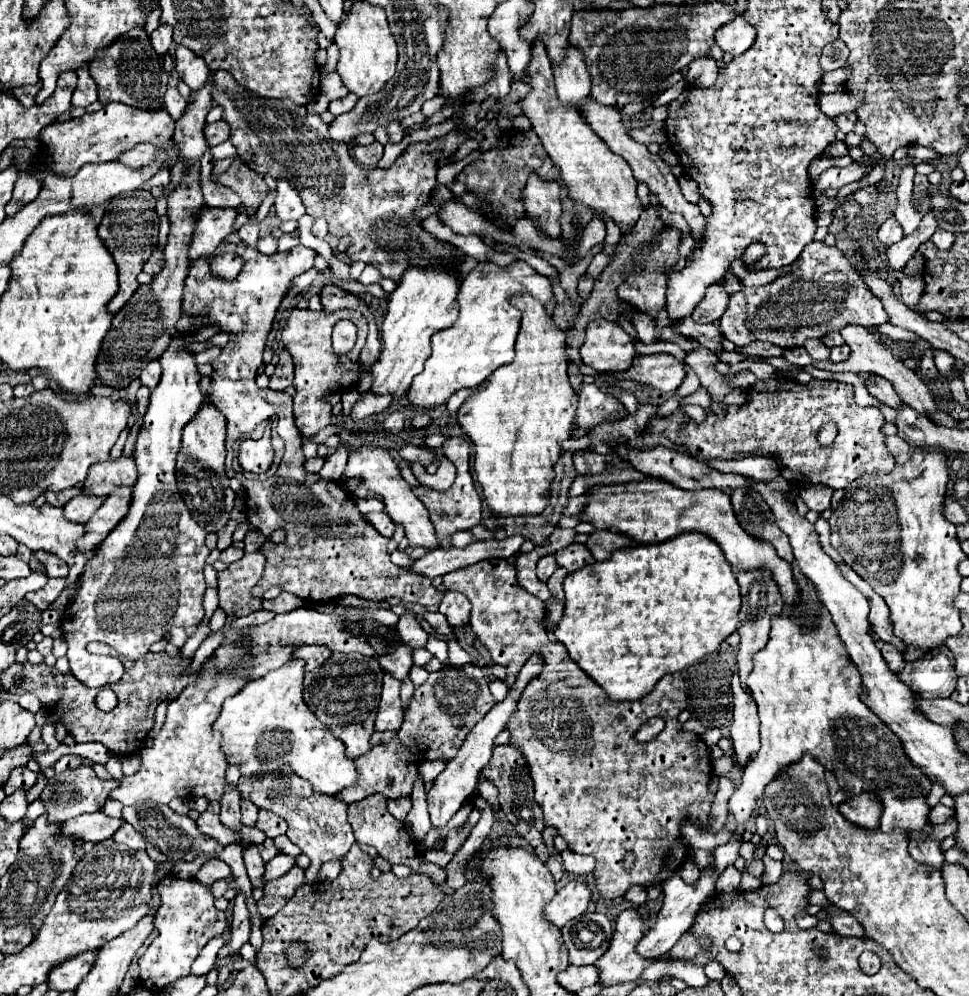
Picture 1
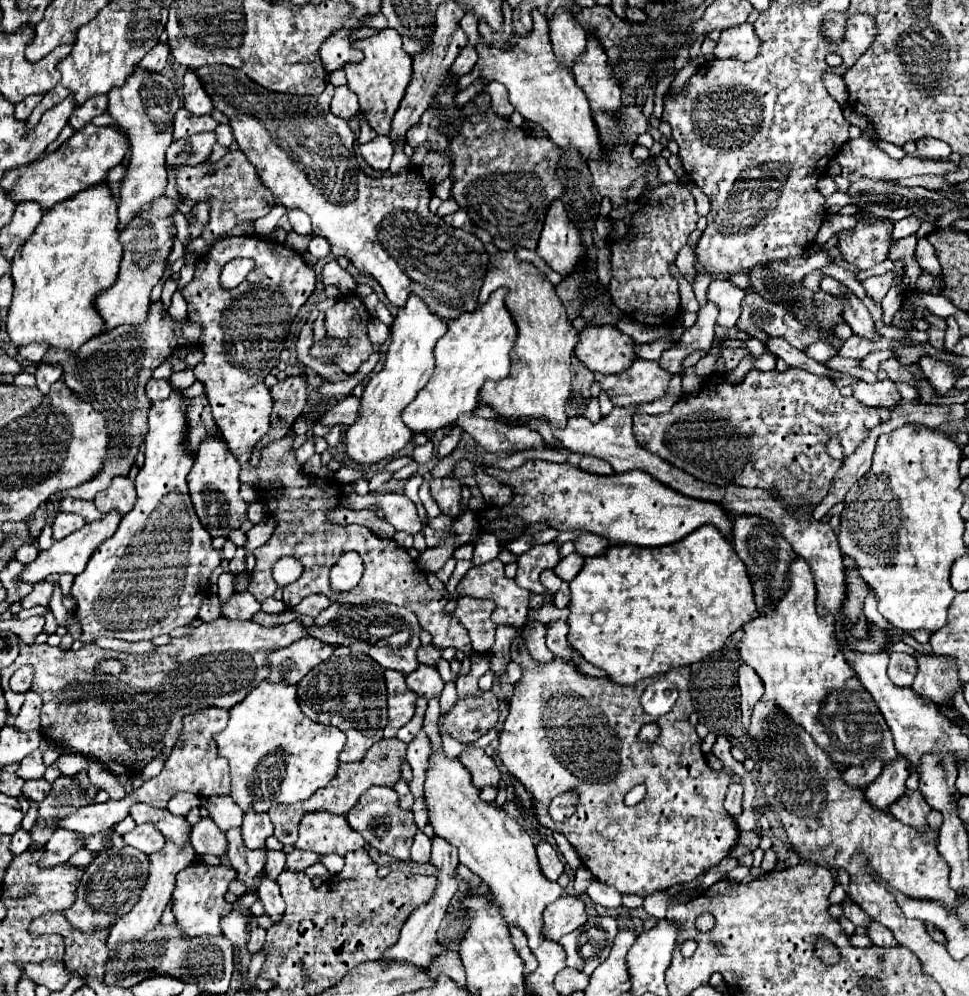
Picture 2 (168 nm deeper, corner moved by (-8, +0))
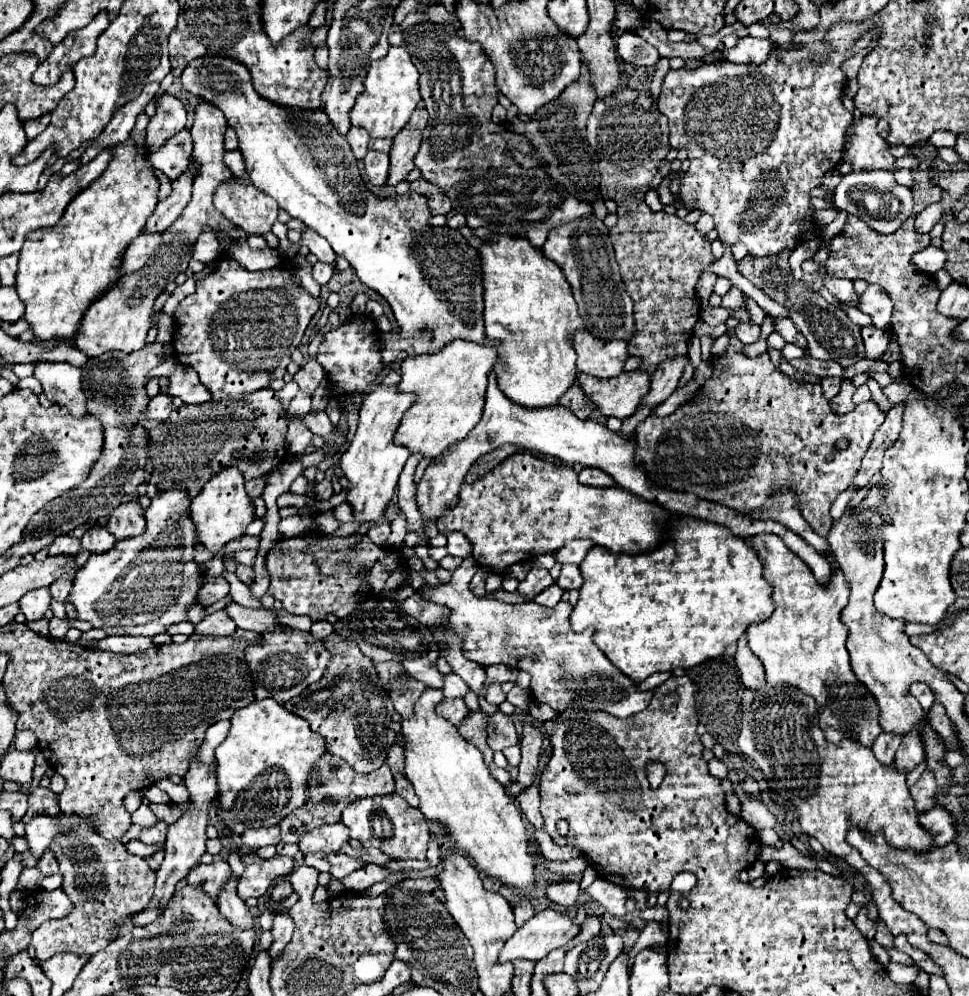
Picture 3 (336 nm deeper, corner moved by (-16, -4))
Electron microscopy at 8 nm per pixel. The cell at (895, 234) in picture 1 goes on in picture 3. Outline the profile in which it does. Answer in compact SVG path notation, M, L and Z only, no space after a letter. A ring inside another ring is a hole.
M934 203L934 205L928 205L918 217L916 217L916 231L918 233L930 233L932 227L942 219L942 205L940 203Z

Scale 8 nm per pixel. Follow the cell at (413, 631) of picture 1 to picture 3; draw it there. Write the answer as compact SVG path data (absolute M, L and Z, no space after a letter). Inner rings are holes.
M450 673L450 675L444 675L442 691L444 691L444 697L448 697L448 699L462 699L470 691L470 687L456 673Z

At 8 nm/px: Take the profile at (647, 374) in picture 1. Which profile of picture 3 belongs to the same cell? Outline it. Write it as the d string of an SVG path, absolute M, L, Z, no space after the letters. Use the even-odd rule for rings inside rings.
M640 369L612 379L598 379L578 373L576 381L600 415L618 419L630 417L638 409L642 397L650 391L650 375Z

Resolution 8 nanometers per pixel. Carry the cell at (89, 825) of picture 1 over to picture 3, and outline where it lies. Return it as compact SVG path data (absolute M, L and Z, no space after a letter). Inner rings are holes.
M50 851L44 853L44 857L38 861L36 867L40 869L40 873L42 873L44 877L58 873L58 863L56 863L56 859L54 859L54 853L50 853Z

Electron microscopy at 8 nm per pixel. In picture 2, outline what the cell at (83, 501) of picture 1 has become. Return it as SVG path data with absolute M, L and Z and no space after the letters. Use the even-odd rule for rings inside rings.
M58 513L58 515L56 515L56 521L54 521L54 525L52 525L52 529L54 529L54 539L60 541L62 537L68 537L70 533L78 531L84 523L86 523L84 517L76 515L76 513Z

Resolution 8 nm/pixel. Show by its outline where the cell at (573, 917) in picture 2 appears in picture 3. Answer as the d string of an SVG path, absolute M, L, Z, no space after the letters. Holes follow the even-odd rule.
M552 909L536 913L528 919L514 935L506 941L500 951L500 963L514 959L540 961L550 951L564 947L570 939L576 937L580 927L572 923L572 919L564 913L556 913Z

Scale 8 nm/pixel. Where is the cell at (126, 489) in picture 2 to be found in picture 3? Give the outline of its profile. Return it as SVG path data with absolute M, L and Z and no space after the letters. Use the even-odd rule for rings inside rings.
M122 503L112 511L112 519L106 529L114 535L116 541L124 541L128 537L144 533L146 521L142 515L142 507L138 503Z

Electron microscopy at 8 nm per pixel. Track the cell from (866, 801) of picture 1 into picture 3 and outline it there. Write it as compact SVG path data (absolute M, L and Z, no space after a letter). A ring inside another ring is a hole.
M906 733L896 751L894 765L900 769L900 773L910 773L920 761L924 761L924 743L920 741L920 733Z

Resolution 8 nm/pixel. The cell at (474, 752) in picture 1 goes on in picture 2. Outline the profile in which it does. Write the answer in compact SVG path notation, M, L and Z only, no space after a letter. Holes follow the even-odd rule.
M432 837L432 859L430 859L432 865L438 867L438 885L436 885L436 893L434 897L424 903L422 907L418 907L412 917L408 917L408 921L404 923L402 927L402 935L400 935L400 941L392 947L386 949L384 953L384 959L386 961L410 961L410 963L416 963L416 965L424 965L428 967L432 963L434 957L438 957L442 953L442 945L438 941L438 929L448 913L448 903L452 899L452 895L456 893L458 889L458 879L454 875L454 869L458 865L458 853L456 853L456 847L454 845L448 845L448 841L444 841L442 837Z

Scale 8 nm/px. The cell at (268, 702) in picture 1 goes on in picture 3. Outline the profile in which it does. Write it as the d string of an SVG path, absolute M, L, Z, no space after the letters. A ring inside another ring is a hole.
M274 699L254 701L230 717L230 731L222 745L216 747L216 775L218 775L218 803L220 813L218 817L222 823L234 833L240 835L248 827L270 827L278 825L288 813L302 807L306 803L306 777L312 771L312 765L326 753L324 739L310 731L308 721L296 717L294 713L286 711Z

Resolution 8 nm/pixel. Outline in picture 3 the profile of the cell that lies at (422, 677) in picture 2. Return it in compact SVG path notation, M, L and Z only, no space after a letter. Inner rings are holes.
M444 699L438 705L436 711L438 711L438 715L442 715L444 719L448 719L456 727L470 715L470 711L468 711L468 707L466 707L466 703L462 699Z

